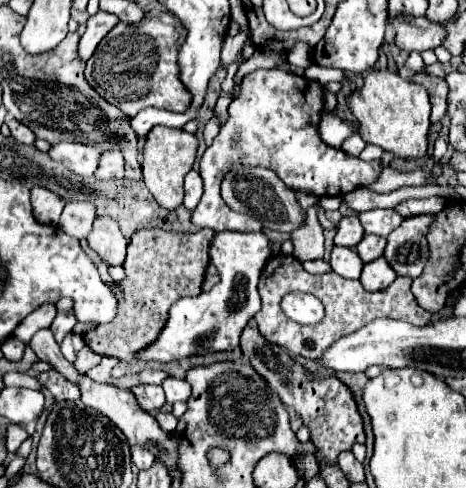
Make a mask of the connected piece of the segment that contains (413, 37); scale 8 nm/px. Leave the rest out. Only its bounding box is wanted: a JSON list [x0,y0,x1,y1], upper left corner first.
[388,16,446,52]

